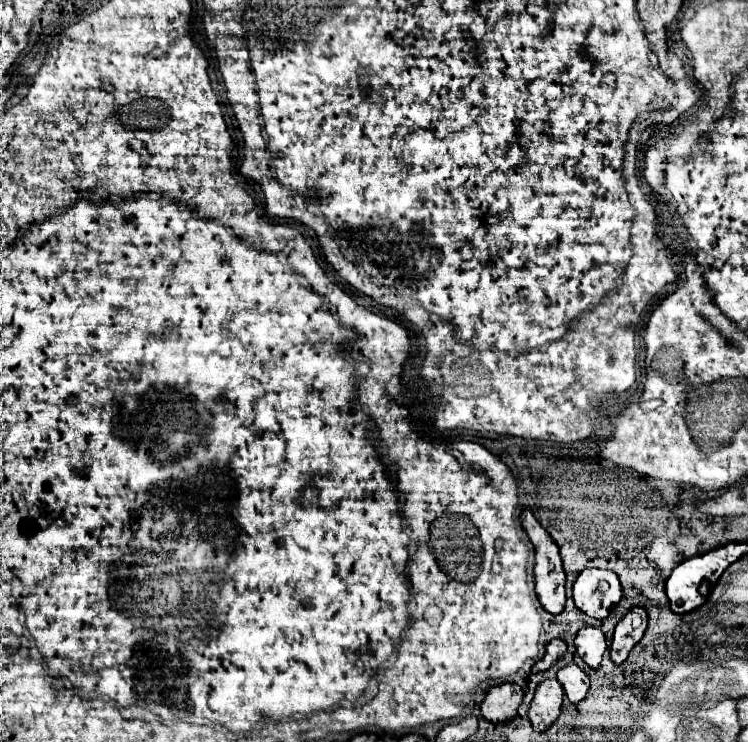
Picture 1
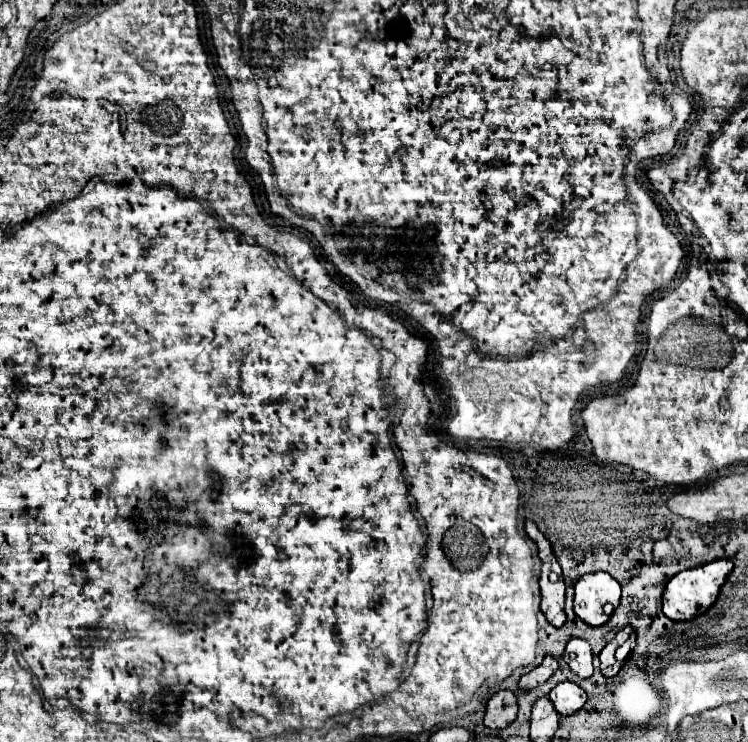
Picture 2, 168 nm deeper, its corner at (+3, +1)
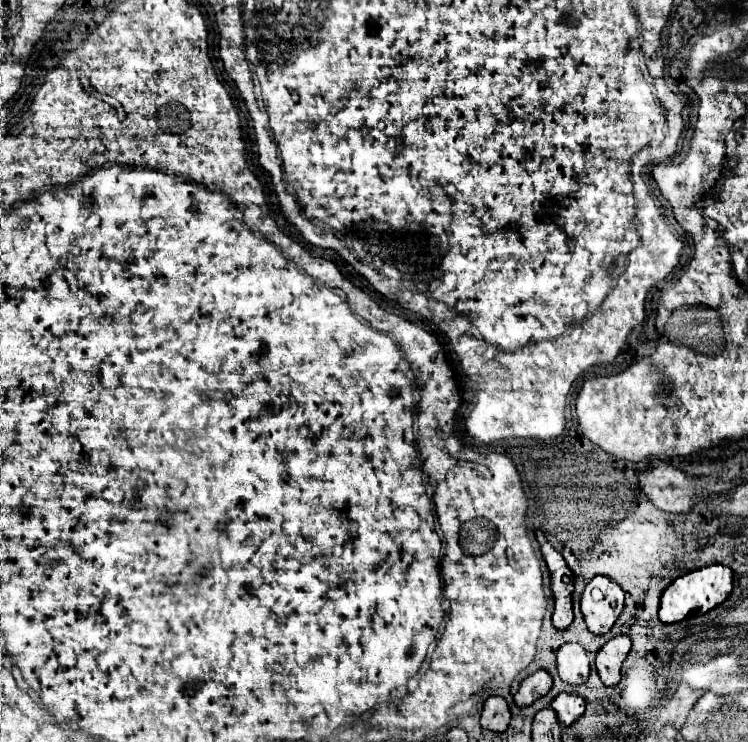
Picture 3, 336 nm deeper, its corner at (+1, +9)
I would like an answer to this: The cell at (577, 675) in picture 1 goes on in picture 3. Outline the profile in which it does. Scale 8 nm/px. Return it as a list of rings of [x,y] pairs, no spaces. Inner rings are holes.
[[[560,692],[554,700],[552,700],[552,710],[556,712],[558,720],[562,724],[572,724],[586,708],[586,700],[584,696],[576,694],[576,692]]]

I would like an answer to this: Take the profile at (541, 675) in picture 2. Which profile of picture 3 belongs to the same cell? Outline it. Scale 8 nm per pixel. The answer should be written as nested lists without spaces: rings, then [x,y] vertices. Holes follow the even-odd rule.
[[[536,670],[528,678],[520,682],[518,692],[514,694],[514,702],[518,706],[530,706],[540,696],[544,696],[552,688],[552,676],[548,670]]]

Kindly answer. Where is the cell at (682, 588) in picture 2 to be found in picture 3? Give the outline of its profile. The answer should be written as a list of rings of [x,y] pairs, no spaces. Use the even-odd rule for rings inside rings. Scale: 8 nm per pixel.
[[[710,564],[676,578],[662,594],[660,602],[660,620],[666,624],[680,622],[690,614],[706,614],[708,610],[722,604],[732,590],[732,570],[724,564]]]

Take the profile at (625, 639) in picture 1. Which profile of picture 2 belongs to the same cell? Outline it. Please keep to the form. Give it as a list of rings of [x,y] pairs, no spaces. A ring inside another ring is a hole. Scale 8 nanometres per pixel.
[[[612,640],[612,642],[606,644],[606,648],[598,654],[598,658],[600,658],[600,670],[602,670],[602,674],[604,674],[606,678],[612,678],[612,676],[618,674],[618,670],[620,670],[622,664],[614,658],[614,654],[616,654],[616,648],[622,646],[624,642],[628,642],[630,646],[634,646],[634,640]]]

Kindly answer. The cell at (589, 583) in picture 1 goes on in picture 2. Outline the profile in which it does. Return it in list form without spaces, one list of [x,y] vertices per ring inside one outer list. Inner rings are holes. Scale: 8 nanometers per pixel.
[[[606,572],[584,574],[576,582],[574,612],[590,626],[604,626],[620,604],[620,584]]]

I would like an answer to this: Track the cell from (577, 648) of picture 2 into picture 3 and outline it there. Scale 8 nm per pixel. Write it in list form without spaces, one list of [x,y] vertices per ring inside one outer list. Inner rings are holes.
[[[564,644],[558,650],[558,674],[568,684],[582,684],[590,676],[590,660],[580,644]]]

